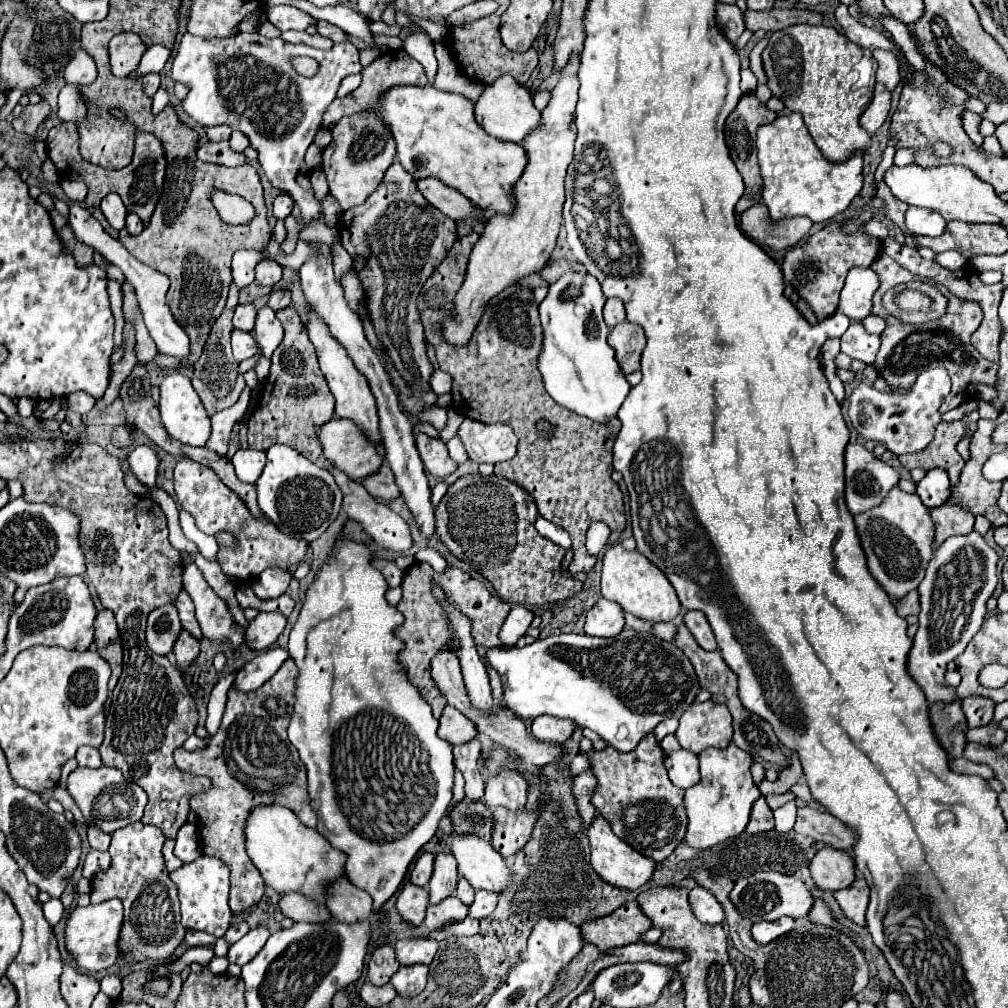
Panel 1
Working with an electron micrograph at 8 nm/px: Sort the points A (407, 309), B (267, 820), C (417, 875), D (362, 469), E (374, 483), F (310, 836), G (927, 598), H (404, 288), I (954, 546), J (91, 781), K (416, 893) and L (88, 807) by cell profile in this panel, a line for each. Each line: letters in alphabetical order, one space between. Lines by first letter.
A H
B F
C
D
E
G I
J L
K

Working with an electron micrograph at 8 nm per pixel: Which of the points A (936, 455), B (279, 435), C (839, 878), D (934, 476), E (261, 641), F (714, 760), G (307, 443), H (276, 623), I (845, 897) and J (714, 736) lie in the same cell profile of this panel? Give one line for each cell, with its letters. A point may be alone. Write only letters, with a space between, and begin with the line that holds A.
A
B G
C
D
E H
F
I
J

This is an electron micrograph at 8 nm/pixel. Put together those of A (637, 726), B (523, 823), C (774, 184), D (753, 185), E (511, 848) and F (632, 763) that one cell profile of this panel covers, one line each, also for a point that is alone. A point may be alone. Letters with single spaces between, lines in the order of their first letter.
A
B E
C
D
F

